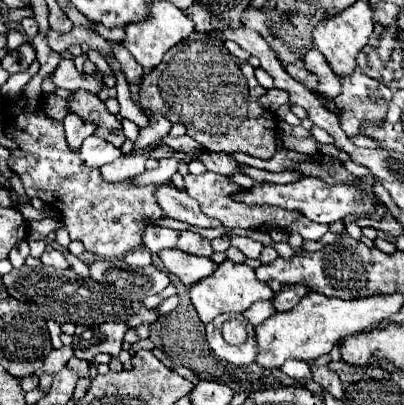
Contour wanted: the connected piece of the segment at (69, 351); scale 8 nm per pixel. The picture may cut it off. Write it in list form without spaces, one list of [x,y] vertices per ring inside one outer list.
[[[63,346],[61,350],[53,350],[51,356],[45,358],[45,364],[43,364],[41,372],[37,372],[37,374],[41,376],[43,372],[59,372],[67,364],[67,360],[71,356],[73,356],[73,348],[71,346]]]

